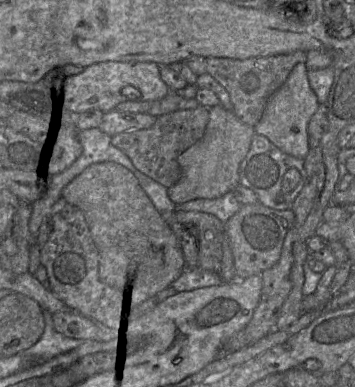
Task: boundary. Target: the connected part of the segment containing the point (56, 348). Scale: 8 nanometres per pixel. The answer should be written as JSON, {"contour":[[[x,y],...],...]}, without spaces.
{"contour":[[[43,310],[43,312],[45,328],[42,336],[33,346],[20,353],[25,358],[27,366],[47,361],[87,342],[68,338],[57,332],[53,323],[53,314],[46,310]]]}

